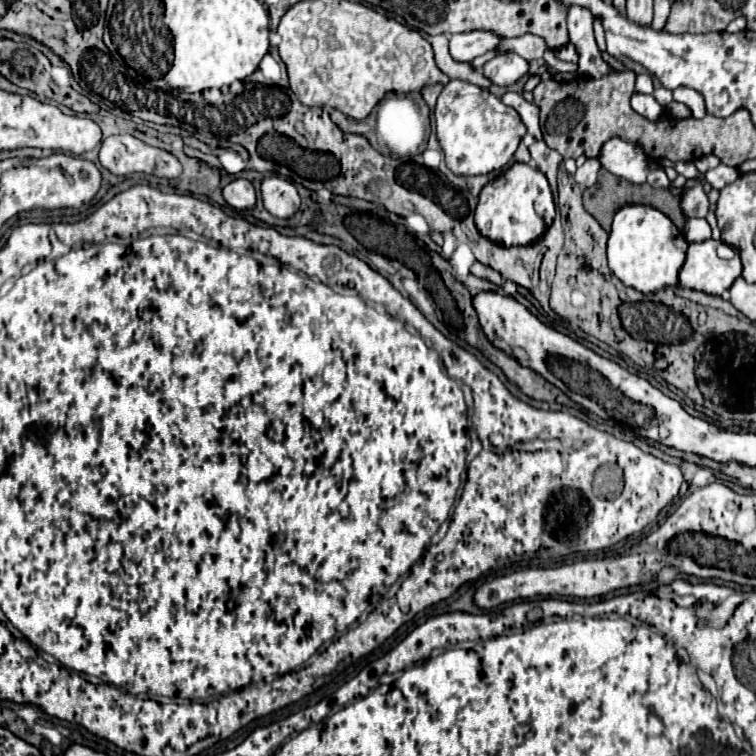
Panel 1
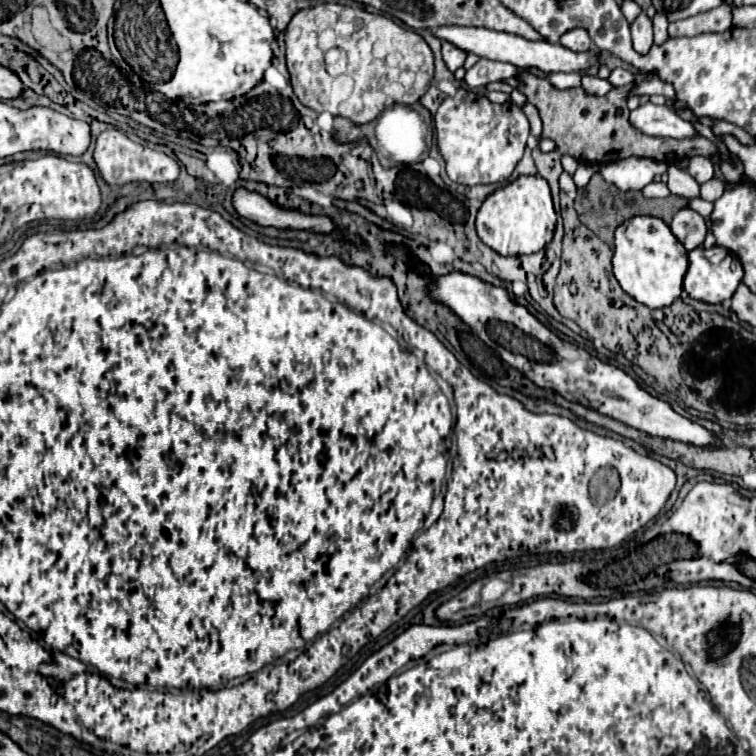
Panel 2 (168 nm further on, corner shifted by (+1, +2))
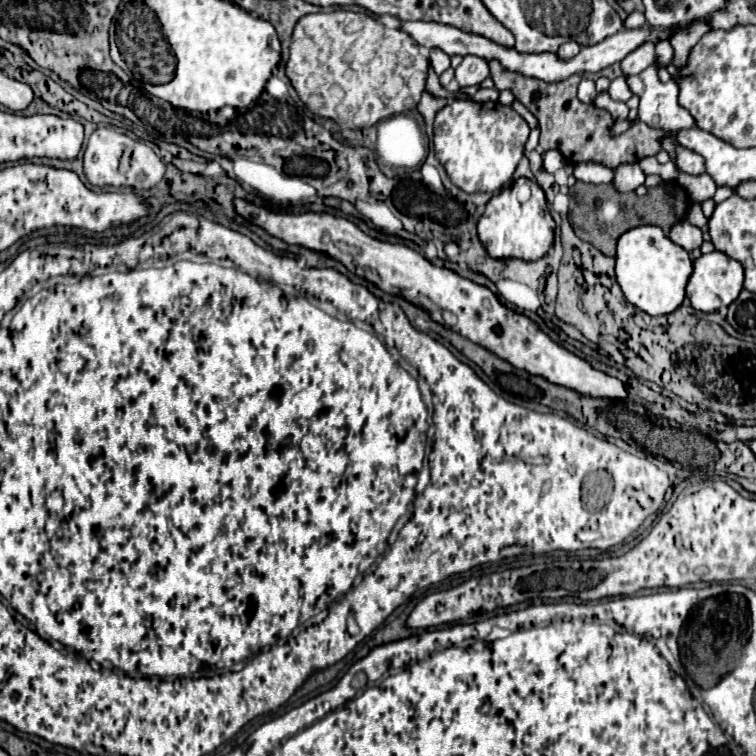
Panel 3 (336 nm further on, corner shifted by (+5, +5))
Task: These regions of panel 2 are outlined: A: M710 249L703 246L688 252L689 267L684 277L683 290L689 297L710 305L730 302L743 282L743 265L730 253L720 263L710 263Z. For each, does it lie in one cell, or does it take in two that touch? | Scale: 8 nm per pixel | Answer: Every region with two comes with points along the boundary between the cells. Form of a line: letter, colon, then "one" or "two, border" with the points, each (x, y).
A: one

